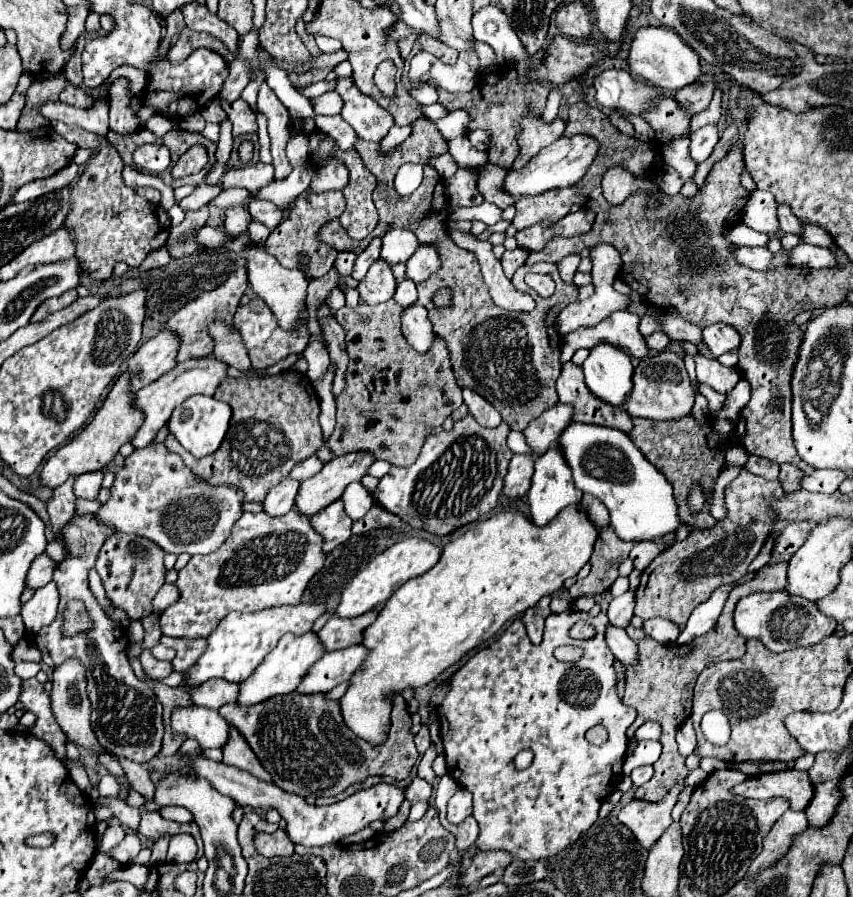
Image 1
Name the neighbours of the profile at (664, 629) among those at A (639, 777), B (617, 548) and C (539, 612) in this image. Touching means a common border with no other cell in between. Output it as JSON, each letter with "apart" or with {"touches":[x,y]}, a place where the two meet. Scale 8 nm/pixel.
{"A":"apart","B":"apart","C":"apart"}

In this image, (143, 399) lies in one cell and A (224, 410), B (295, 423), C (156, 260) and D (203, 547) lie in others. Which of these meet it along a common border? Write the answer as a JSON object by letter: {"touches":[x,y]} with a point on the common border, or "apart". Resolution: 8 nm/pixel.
{"A":{"touches":[184,400]},"B":{"touches":[219,385]},"C":"apart","D":{"touches":[144,446]}}

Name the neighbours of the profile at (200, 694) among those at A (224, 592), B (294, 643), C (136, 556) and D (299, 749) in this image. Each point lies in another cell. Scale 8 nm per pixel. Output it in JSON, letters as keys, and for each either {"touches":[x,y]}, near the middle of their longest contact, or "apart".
{"A":"apart","B":{"touches":[238,692]},"C":"apart","D":{"touches":[227,702]}}

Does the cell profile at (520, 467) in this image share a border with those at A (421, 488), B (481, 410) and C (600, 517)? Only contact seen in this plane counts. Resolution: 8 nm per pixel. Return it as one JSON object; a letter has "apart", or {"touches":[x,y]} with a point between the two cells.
{"A":{"touches":[506,474]},"B":"apart","C":"apart"}

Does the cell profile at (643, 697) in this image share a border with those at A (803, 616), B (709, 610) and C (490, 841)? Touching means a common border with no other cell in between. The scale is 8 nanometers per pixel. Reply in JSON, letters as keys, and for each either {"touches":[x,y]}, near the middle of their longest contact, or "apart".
{"A":{"touches":[741,598]},"B":{"touches":[716,620]},"C":{"touches":[635,717]}}

